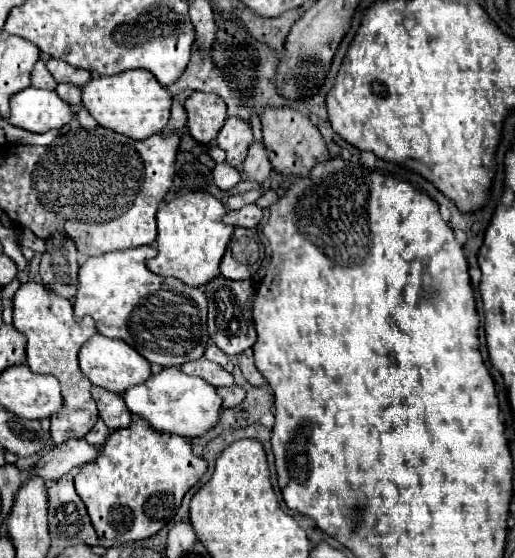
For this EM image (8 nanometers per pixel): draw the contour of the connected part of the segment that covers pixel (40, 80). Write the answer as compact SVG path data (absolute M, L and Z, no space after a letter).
M39 60L35 64L33 72L31 72L31 86L33 88L45 88L45 90L55 90L55 86L57 86L55 80L53 80L53 76L47 72L43 60Z

